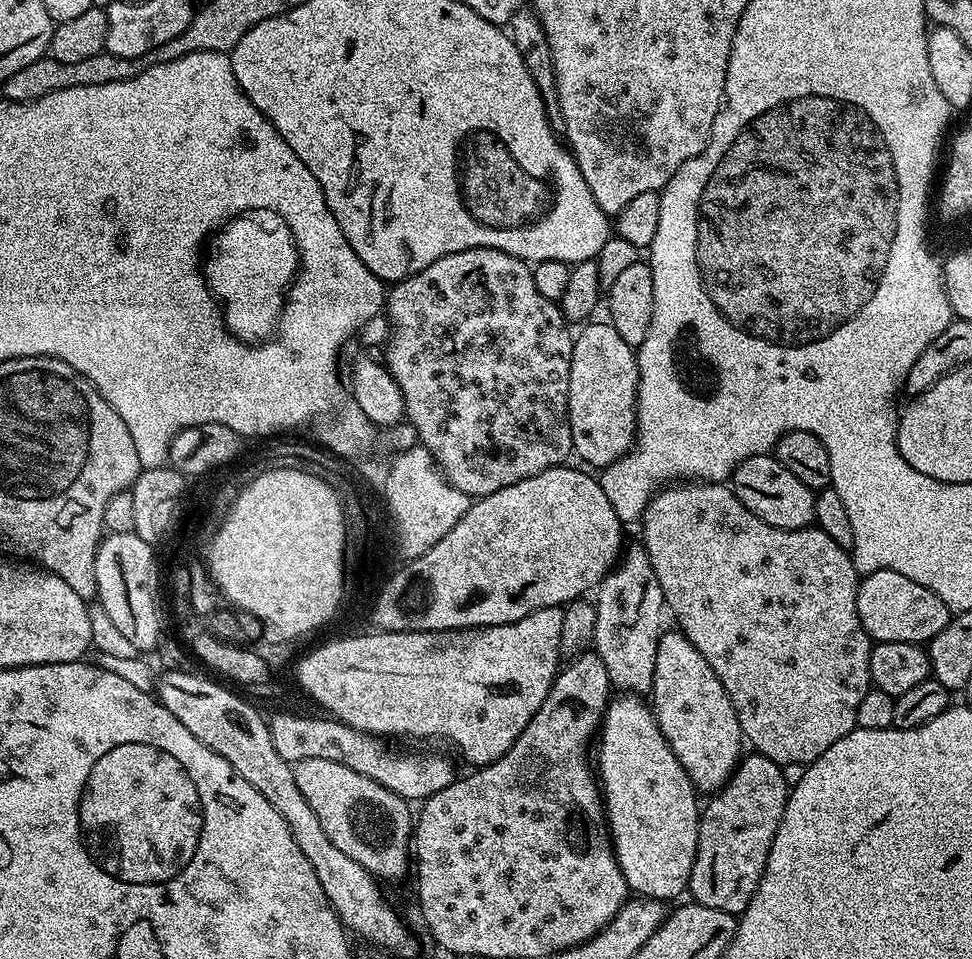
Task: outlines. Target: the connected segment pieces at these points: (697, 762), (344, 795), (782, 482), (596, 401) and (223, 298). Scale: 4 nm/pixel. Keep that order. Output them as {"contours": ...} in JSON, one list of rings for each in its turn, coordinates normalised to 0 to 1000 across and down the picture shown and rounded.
{"contours":[[[[699,657],[684,658],[677,669],[669,737],[717,827],[740,826],[763,791],[761,754],[743,711],[730,699],[730,690]]],[[[315,790],[301,800],[302,815],[348,886],[388,917],[405,918],[422,907],[426,849],[417,832],[354,797]]],[[[797,474],[773,475],[767,478],[753,491],[751,508],[754,515],[784,544],[797,551],[821,553],[833,551],[840,544],[840,513],[829,507],[829,503],[821,503],[805,482],[800,482]]],[[[602,337],[588,356],[584,439],[590,472],[597,474],[606,489],[620,490],[643,475],[654,458],[656,377],[651,363],[640,357],[629,337],[609,337]]],[[[260,217],[236,229],[217,247],[216,254],[219,254],[218,271],[209,272],[208,283],[230,327],[230,339],[244,355],[277,353],[284,345],[288,324],[309,275],[296,233],[278,217]]]]}

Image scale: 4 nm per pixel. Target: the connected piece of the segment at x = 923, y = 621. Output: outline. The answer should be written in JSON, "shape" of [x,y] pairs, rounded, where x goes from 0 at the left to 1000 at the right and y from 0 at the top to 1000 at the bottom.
{"shape":[[[920,594],[896,596],[884,606],[881,615],[883,644],[901,669],[936,669],[950,673],[975,652],[977,639],[973,628],[953,611],[944,611],[932,599]]]}

